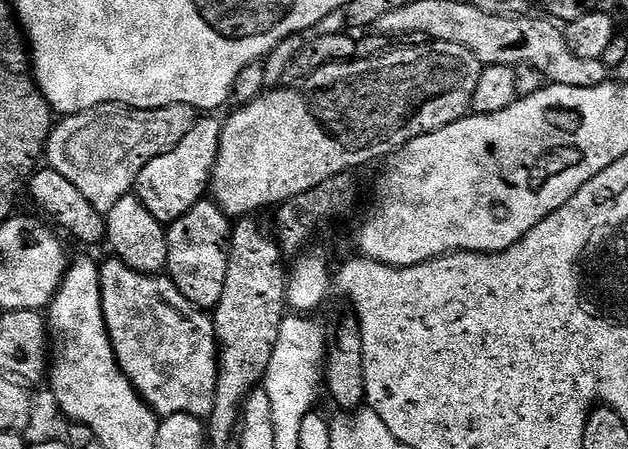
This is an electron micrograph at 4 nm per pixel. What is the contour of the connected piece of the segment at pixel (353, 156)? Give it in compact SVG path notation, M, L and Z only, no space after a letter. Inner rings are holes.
M417 42L414 48L397 48L394 52L385 52L382 56L369 56L366 60L354 58L344 60L341 64L328 64L322 68L316 68L309 73L300 84L296 86L278 86L262 92L259 98L252 100L247 106L242 108L233 108L230 116L226 118L225 124L220 125L219 135L217 137L217 157L213 163L213 176L209 179L209 192L213 203L221 207L221 211L230 218L247 218L255 214L259 208L272 209L274 206L280 206L286 200L294 200L299 194L327 182L327 178L346 175L349 168L361 168L364 164L369 164L372 160L380 161L382 158L388 158L397 149L401 148L407 142L419 138L423 134L431 134L435 130L443 130L443 126L451 126L451 122L462 120L471 112L471 94L475 94L475 85L479 83L479 74L482 65L467 50L458 44L451 42Z

